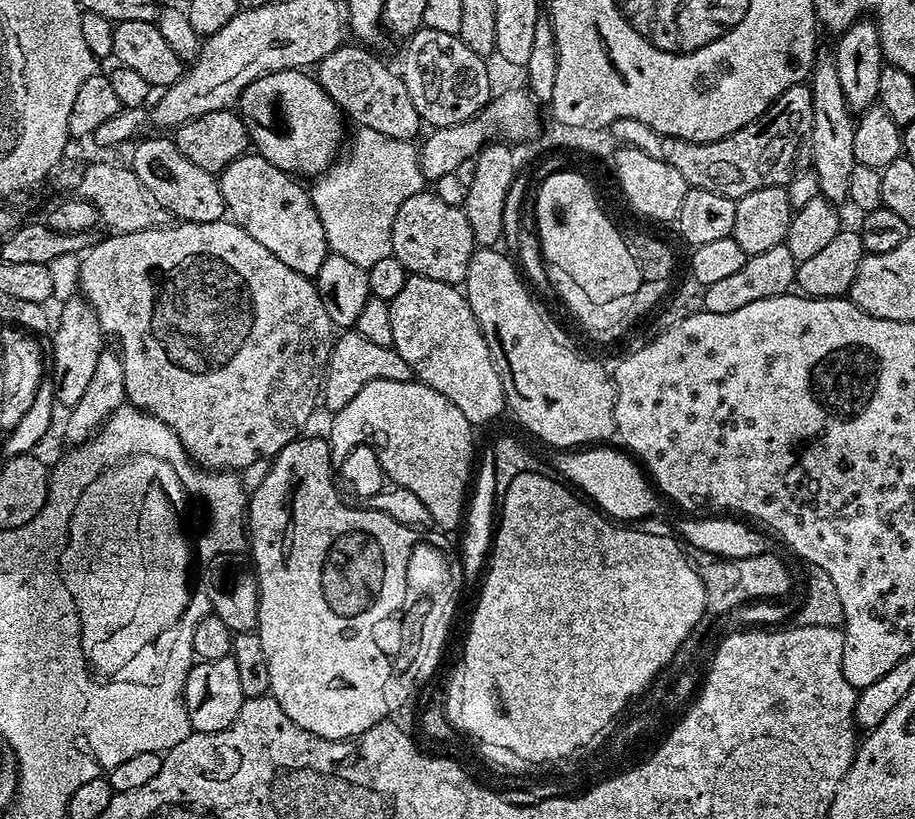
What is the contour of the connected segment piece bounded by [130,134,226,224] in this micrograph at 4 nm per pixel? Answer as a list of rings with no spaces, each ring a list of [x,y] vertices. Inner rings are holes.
[[[156,134],[149,140],[141,139],[132,152],[130,167],[134,174],[138,174],[138,182],[154,194],[155,200],[167,210],[169,217],[180,222],[197,224],[198,222],[218,222],[225,219],[226,209],[219,179],[213,173],[194,166],[178,151],[175,139],[164,134]]]

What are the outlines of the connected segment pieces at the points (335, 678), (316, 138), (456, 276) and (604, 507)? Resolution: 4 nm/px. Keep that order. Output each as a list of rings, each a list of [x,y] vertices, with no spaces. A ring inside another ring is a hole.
[[[305,435],[303,438],[291,440],[284,449],[269,463],[268,473],[258,486],[258,490],[251,493],[246,504],[246,532],[250,537],[250,563],[253,568],[259,564],[284,564],[288,566],[290,574],[288,580],[280,580],[280,594],[260,594],[258,602],[258,622],[255,631],[262,638],[262,650],[266,650],[266,662],[270,666],[270,694],[286,710],[288,717],[302,730],[327,740],[347,740],[359,738],[363,732],[370,730],[370,726],[379,724],[385,719],[389,706],[385,701],[382,689],[384,688],[384,675],[388,668],[388,656],[400,648],[400,640],[404,640],[404,628],[399,612],[402,612],[400,596],[410,596],[410,585],[404,580],[404,560],[410,560],[411,550],[418,543],[416,532],[407,528],[400,520],[387,516],[384,512],[375,512],[372,508],[351,508],[340,501],[336,493],[334,478],[334,461],[332,449],[329,448],[327,439]],[[380,624],[384,633],[380,636],[380,644],[372,631]]]
[[[298,68],[271,72],[250,82],[250,86],[242,90],[238,101],[238,111],[248,131],[251,147],[259,156],[266,158],[266,162],[270,162],[278,170],[289,174],[301,172],[309,178],[319,176],[320,173],[326,171],[333,160],[337,159],[346,140],[346,132],[344,136],[346,120],[340,107],[332,101],[330,94],[324,92],[324,88],[318,83],[315,75]]]
[[[425,190],[406,198],[394,218],[392,227],[392,255],[402,262],[402,266],[413,276],[422,278],[434,278],[434,282],[446,282],[453,286],[463,285],[466,278],[466,270],[470,266],[472,253],[478,245],[474,234],[470,230],[470,222],[466,218],[463,207],[455,208],[447,202],[442,202],[435,191]]]
[[[592,446],[587,450],[569,451],[561,455],[564,457],[557,462],[556,468],[561,472],[559,475],[575,485],[599,511],[620,522],[640,522],[636,520],[655,510],[657,493],[645,469],[631,455],[623,451],[615,452],[608,447],[612,446]]]

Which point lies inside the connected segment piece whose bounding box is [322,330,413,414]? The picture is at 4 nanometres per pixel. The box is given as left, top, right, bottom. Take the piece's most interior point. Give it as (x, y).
(354, 362)

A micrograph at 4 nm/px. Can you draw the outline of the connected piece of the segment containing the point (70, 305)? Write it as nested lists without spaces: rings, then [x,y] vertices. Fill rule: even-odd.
[[[83,298],[63,301],[60,307],[60,320],[55,321],[52,339],[52,360],[50,356],[50,375],[54,382],[54,394],[57,405],[64,410],[71,410],[86,394],[86,386],[90,382],[94,370],[98,366],[98,358],[106,350],[106,333],[100,329],[96,312]]]

